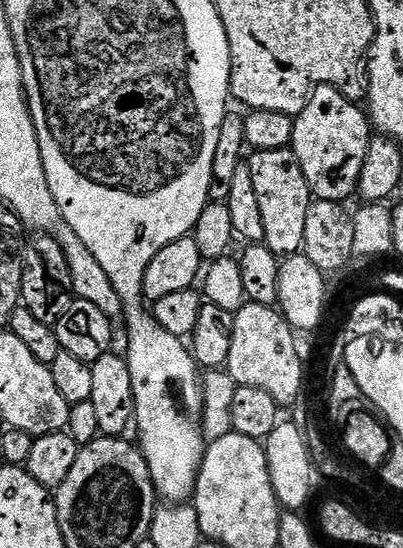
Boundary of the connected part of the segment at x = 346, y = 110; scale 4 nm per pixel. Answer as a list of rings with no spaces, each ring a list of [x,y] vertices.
[[[321,84],[309,94],[310,102],[302,109],[302,114],[294,117],[294,140],[292,156],[304,171],[304,179],[310,185],[311,194],[324,201],[345,202],[359,188],[362,168],[370,150],[372,122],[365,112],[357,109],[351,98],[344,96],[342,90],[333,85]]]

